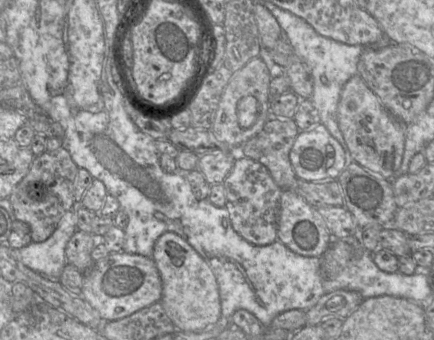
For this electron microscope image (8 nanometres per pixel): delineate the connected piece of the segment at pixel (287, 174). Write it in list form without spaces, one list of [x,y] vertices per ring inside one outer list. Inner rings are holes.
[[[270,117],[264,127],[241,146],[240,155],[263,164],[281,189],[290,188],[297,176],[289,154],[299,131],[293,118]]]

